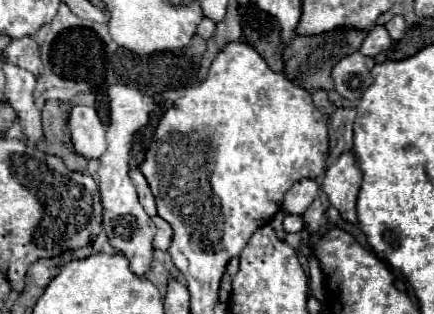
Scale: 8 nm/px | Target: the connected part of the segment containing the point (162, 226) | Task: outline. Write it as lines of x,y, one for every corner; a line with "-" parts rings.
159,215
153,217
153,223
155,223
155,227
157,227
157,233
155,233
155,239
153,239
153,247
165,251
165,249
169,247
171,239
173,239
173,229
171,229
171,225
169,225
165,219
161,219

